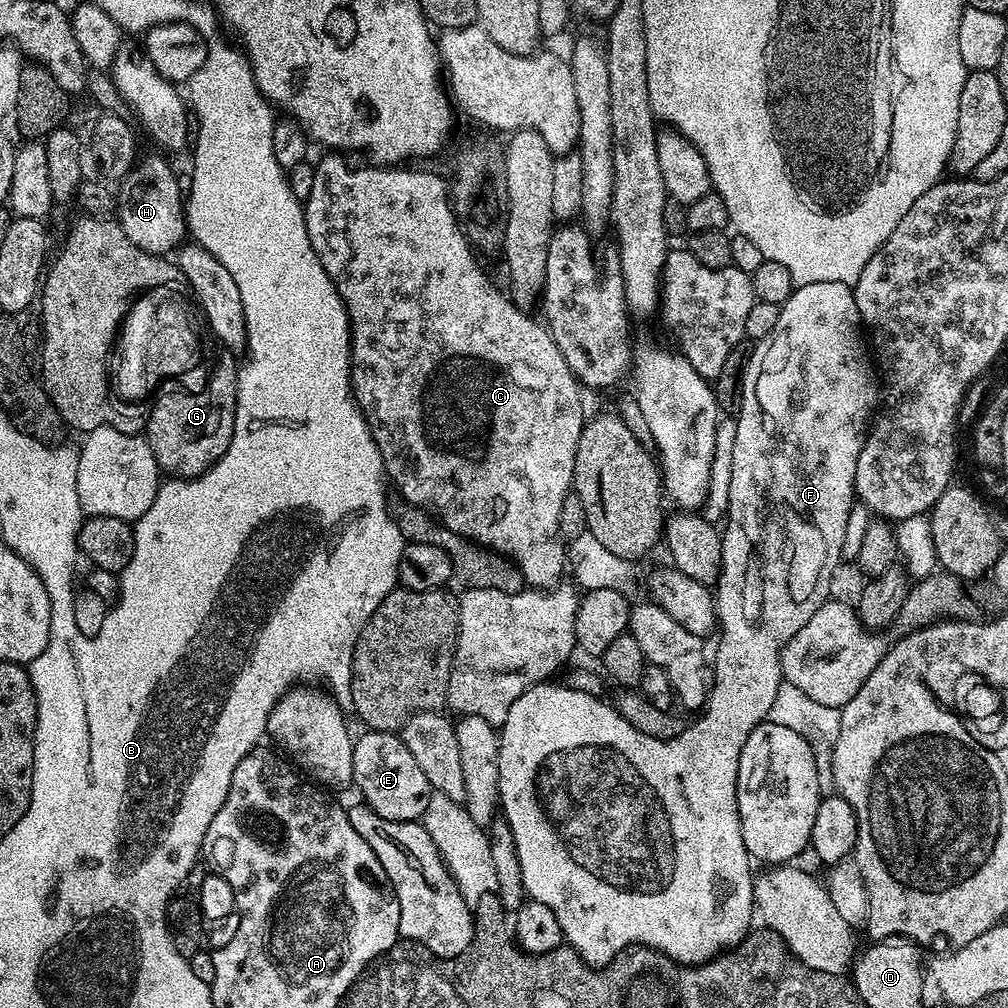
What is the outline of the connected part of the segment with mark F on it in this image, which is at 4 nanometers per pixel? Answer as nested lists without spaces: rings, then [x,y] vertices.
[[[837,280],[810,282],[793,287],[790,298],[780,305],[778,323],[774,330],[751,349],[748,364],[744,367],[744,389],[740,395],[738,415],[734,420],[736,433],[730,440],[730,447],[734,450],[734,470],[730,473],[730,506],[720,538],[720,577],[714,585],[716,622],[718,635],[720,634],[714,664],[716,684],[709,691],[706,707],[693,719],[697,719],[693,724],[691,721],[682,730],[682,734],[678,734],[678,738],[659,740],[650,738],[650,734],[642,734],[642,730],[634,730],[634,726],[630,726],[630,722],[622,718],[620,711],[609,701],[607,704],[604,698],[567,688],[563,682],[541,682],[526,689],[516,699],[514,706],[510,706],[510,714],[506,714],[506,722],[499,725],[499,807],[502,809],[503,820],[514,834],[514,846],[518,846],[518,862],[522,866],[525,893],[531,899],[542,902],[542,906],[550,906],[550,910],[554,910],[554,918],[558,918],[558,926],[562,926],[567,947],[574,949],[588,964],[604,966],[621,952],[636,945],[655,948],[670,959],[687,965],[704,964],[715,960],[728,949],[735,948],[753,927],[754,864],[744,845],[738,814],[735,794],[738,762],[742,746],[746,746],[746,738],[750,738],[752,731],[768,720],[770,706],[774,706],[774,698],[782,683],[780,656],[784,647],[794,634],[798,634],[798,630],[802,630],[802,626],[806,626],[806,622],[810,622],[810,618],[814,618],[814,610],[818,610],[818,606],[825,604],[833,595],[832,575],[835,574],[836,567],[842,564],[848,512],[854,506],[858,454],[862,454],[866,425],[873,419],[877,408],[878,372],[874,367],[869,345],[862,335],[855,291]]]

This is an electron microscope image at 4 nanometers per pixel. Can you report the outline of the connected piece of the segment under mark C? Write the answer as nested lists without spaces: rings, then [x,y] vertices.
[[[324,154],[324,155],[328,155],[328,156],[324,156],[324,157],[322,157],[322,158],[321,158],[321,160],[320,160],[320,161],[318,161],[318,162],[317,162],[317,161],[315,161],[315,164],[314,164],[314,167],[315,167],[315,170],[316,170],[316,173],[315,173],[315,174],[314,174],[314,190],[310,190],[310,198],[309,198],[309,199],[308,199],[308,200],[305,200],[305,201],[303,201],[303,206],[304,206],[304,221],[305,221],[305,222],[306,222],[306,234],[307,234],[307,235],[308,235],[308,237],[309,237],[309,238],[310,238],[310,246],[314,246],[314,254],[318,254],[318,262],[322,262],[322,266],[323,266],[323,267],[324,267],[324,269],[325,269],[325,270],[326,270],[326,274],[330,274],[330,278],[331,278],[331,279],[332,279],[332,281],[333,281],[333,282],[334,282],[334,286],[335,286],[335,287],[336,287],[336,289],[337,289],[337,290],[338,290],[338,294],[339,294],[339,295],[340,295],[340,297],[341,297],[341,298],[342,298],[342,302],[343,302],[343,303],[344,303],[344,305],[345,305],[345,306],[346,306],[346,308],[347,308],[347,310],[348,310],[348,322],[349,322],[349,325],[350,325],[350,343],[351,343],[351,345],[352,345],[352,358],[351,358],[351,361],[352,361],[352,374],[351,374],[351,377],[350,377],[350,379],[351,379],[351,381],[352,381],[352,394],[353,394],[353,396],[355,396],[355,398],[356,398],[356,403],[357,403],[357,404],[359,404],[359,405],[360,405],[360,408],[361,408],[361,410],[362,410],[362,411],[363,411],[363,412],[364,412],[364,416],[365,416],[365,417],[366,417],[366,418],[367,418],[367,419],[368,419],[368,425],[370,425],[370,427],[371,427],[371,428],[372,428],[372,436],[373,436],[373,437],[374,437],[374,439],[375,439],[375,440],[376,440],[376,445],[377,445],[377,446],[378,446],[378,450],[379,450],[379,451],[380,451],[380,453],[381,453],[381,454],[382,454],[382,458],[383,458],[383,459],[384,459],[384,471],[385,471],[385,473],[386,473],[386,476],[387,476],[387,479],[388,479],[388,480],[389,480],[389,481],[391,481],[391,483],[392,483],[392,480],[393,480],[393,482],[394,482],[394,483],[396,483],[396,488],[397,488],[397,490],[398,490],[398,491],[400,491],[400,492],[401,492],[401,494],[402,494],[402,495],[404,495],[404,496],[405,496],[405,498],[406,498],[406,499],[408,499],[408,501],[407,501],[407,503],[408,503],[408,504],[409,504],[409,505],[412,505],[412,506],[415,506],[415,507],[418,507],[418,508],[422,508],[422,509],[424,509],[424,511],[425,511],[425,512],[430,512],[430,513],[432,513],[432,515],[433,515],[433,516],[435,516],[435,517],[436,517],[436,519],[437,519],[437,520],[439,520],[439,521],[440,521],[440,523],[442,523],[442,524],[444,524],[444,525],[446,525],[446,527],[447,527],[447,528],[448,528],[448,529],[449,529],[449,530],[450,530],[450,531],[452,531],[452,532],[456,532],[456,533],[458,533],[458,535],[459,535],[459,536],[465,536],[465,538],[467,538],[467,540],[470,540],[470,541],[472,541],[472,543],[473,543],[473,544],[480,544],[480,545],[482,545],[482,547],[483,547],[483,548],[491,548],[491,549],[492,549],[492,551],[494,551],[494,552],[498,552],[498,553],[500,553],[500,555],[501,555],[501,556],[506,556],[506,557],[508,557],[508,559],[509,559],[509,560],[511,560],[511,561],[512,561],[512,563],[513,563],[513,564],[515,564],[515,565],[516,565],[516,567],[517,567],[517,568],[519,568],[519,569],[520,569],[520,574],[521,574],[521,576],[523,576],[523,577],[524,577],[524,582],[525,582],[525,585],[528,585],[528,586],[531,586],[531,587],[532,587],[532,588],[533,588],[533,589],[536,589],[536,590],[551,590],[551,589],[553,589],[553,588],[555,588],[555,587],[557,587],[557,585],[559,585],[559,584],[560,584],[560,583],[561,583],[561,581],[563,581],[563,580],[560,580],[560,579],[562,579],[562,578],[563,578],[563,576],[564,576],[564,572],[565,572],[565,576],[566,576],[566,548],[565,548],[565,545],[564,545],[564,544],[563,544],[563,543],[561,543],[561,540],[562,540],[562,537],[561,537],[561,534],[560,534],[560,532],[559,532],[559,514],[560,514],[560,513],[561,513],[561,509],[562,509],[562,502],[563,502],[563,499],[564,499],[564,498],[566,498],[566,496],[567,496],[567,495],[568,495],[568,494],[569,494],[569,493],[571,493],[571,492],[572,492],[572,491],[573,491],[573,487],[572,487],[572,475],[573,475],[573,474],[574,474],[574,454],[575,454],[575,453],[576,453],[576,451],[577,451],[577,450],[578,450],[578,438],[579,438],[579,437],[580,437],[580,435],[581,435],[581,434],[582,434],[582,430],[583,430],[583,429],[584,429],[584,425],[585,425],[585,423],[586,423],[586,415],[585,415],[585,416],[584,416],[584,404],[583,404],[583,402],[582,402],[582,401],[580,401],[580,392],[581,392],[581,393],[582,393],[582,388],[581,388],[581,385],[580,385],[580,384],[579,384],[579,383],[578,383],[578,381],[577,381],[577,378],[576,378],[576,375],[574,375],[574,374],[573,374],[573,372],[572,372],[572,371],[571,371],[571,370],[570,370],[570,366],[569,366],[569,365],[568,365],[568,363],[567,363],[567,362],[566,362],[566,358],[562,358],[562,350],[558,350],[558,346],[557,346],[557,345],[556,345],[556,343],[555,343],[555,342],[554,342],[554,338],[553,338],[553,337],[552,337],[552,335],[551,335],[551,334],[549,334],[549,333],[548,333],[548,329],[547,329],[547,327],[545,327],[545,325],[544,325],[544,324],[543,324],[543,323],[541,323],[541,321],[540,321],[540,320],[539,320],[539,319],[536,319],[536,320],[537,320],[537,321],[536,321],[536,320],[531,320],[531,319],[532,319],[532,318],[533,318],[533,317],[532,317],[532,316],[531,316],[531,315],[529,315],[529,313],[527,313],[527,312],[523,312],[523,311],[522,311],[522,309],[521,309],[521,308],[519,308],[519,307],[518,307],[518,306],[517,306],[517,305],[516,305],[516,304],[515,304],[515,303],[514,303],[514,301],[512,301],[512,300],[511,300],[511,298],[509,298],[509,297],[508,297],[508,296],[507,296],[507,295],[505,295],[505,293],[504,293],[504,292],[503,292],[503,291],[501,291],[501,292],[502,292],[502,293],[500,293],[500,292],[499,292],[499,290],[498,290],[498,289],[496,289],[496,288],[495,288],[495,286],[494,286],[494,285],[492,285],[492,284],[491,284],[491,282],[490,282],[490,281],[488,281],[488,276],[487,276],[487,274],[486,274],[486,273],[484,273],[484,272],[483,272],[483,270],[482,270],[482,269],[480,269],[480,264],[479,264],[479,262],[478,262],[478,261],[476,261],[476,256],[477,256],[477,253],[476,253],[476,252],[475,252],[475,251],[474,251],[474,248],[473,248],[473,245],[472,245],[472,244],[471,244],[471,243],[469,243],[469,241],[468,241],[468,240],[467,240],[467,239],[466,239],[466,237],[465,237],[465,234],[464,234],[464,229],[463,229],[463,227],[462,227],[462,225],[461,225],[461,223],[460,223],[460,221],[459,221],[459,219],[458,219],[458,217],[457,217],[457,215],[456,215],[456,211],[455,211],[455,210],[453,210],[453,209],[452,209],[452,202],[451,202],[451,199],[450,199],[450,184],[449,184],[449,181],[448,181],[448,180],[447,180],[447,179],[445,179],[445,177],[444,177],[444,180],[443,180],[443,178],[442,178],[442,177],[440,177],[440,176],[439,176],[439,174],[438,174],[438,173],[436,173],[436,172],[419,172],[419,170],[418,170],[418,169],[416,169],[416,168],[408,168],[408,167],[412,167],[412,166],[371,166],[371,167],[372,167],[372,168],[351,168],[351,166],[350,166],[350,165],[348,165],[348,164],[347,164],[347,162],[346,162],[346,161],[344,161],[344,160],[343,160],[343,158],[342,158],[342,157],[340,157],[340,156],[343,156],[343,155],[340,155],[340,154]]]

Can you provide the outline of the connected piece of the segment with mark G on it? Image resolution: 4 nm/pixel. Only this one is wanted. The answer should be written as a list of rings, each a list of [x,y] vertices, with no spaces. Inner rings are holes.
[[[227,350],[221,353],[212,368],[212,377],[205,382],[201,392],[161,391],[151,401],[152,413],[148,416],[148,424],[146,420],[146,439],[154,450],[154,458],[161,473],[169,477],[201,476],[206,469],[218,462],[218,458],[222,458],[222,454],[226,454],[230,446],[236,413],[238,360]]]

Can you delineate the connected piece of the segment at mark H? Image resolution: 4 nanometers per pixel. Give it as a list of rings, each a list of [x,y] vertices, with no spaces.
[[[163,155],[160,156],[137,159],[124,173],[119,181],[120,193],[116,192],[114,196],[114,216],[134,246],[147,252],[172,254],[186,240],[186,200],[182,192],[180,196],[180,184],[176,181],[171,166],[163,160]]]

